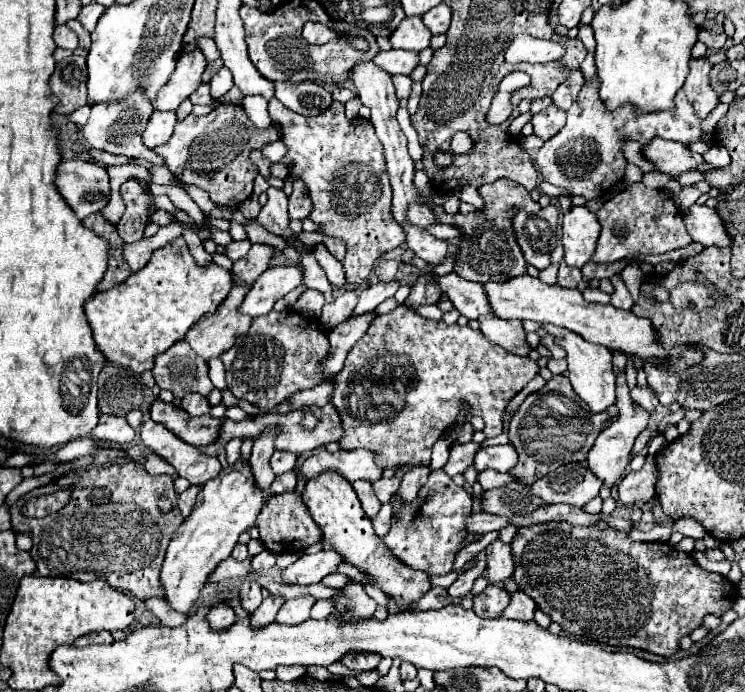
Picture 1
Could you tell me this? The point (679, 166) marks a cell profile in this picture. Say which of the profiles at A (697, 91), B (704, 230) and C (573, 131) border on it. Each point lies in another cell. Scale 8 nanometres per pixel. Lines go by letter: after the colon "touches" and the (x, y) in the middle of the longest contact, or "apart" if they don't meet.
A: apart
B: apart
C: touches (666, 139)

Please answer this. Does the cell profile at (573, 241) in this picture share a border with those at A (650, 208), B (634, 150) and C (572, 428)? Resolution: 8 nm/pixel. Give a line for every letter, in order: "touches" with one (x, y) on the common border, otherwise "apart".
A: touches (598, 236)
B: apart
C: apart

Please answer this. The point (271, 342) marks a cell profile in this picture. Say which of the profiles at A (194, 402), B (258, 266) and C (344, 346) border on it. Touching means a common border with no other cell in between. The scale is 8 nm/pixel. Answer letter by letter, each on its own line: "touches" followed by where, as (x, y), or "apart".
A: apart
B: apart
C: touches (325, 355)

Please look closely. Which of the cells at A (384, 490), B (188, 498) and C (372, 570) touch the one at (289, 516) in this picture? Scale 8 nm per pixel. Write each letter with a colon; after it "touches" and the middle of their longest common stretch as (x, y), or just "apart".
A: apart
B: apart
C: touches (311, 517)

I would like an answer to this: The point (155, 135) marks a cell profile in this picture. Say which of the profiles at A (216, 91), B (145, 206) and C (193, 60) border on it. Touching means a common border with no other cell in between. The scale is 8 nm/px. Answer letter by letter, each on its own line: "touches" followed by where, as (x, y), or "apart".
A: apart
B: apart
C: touches (165, 110)

